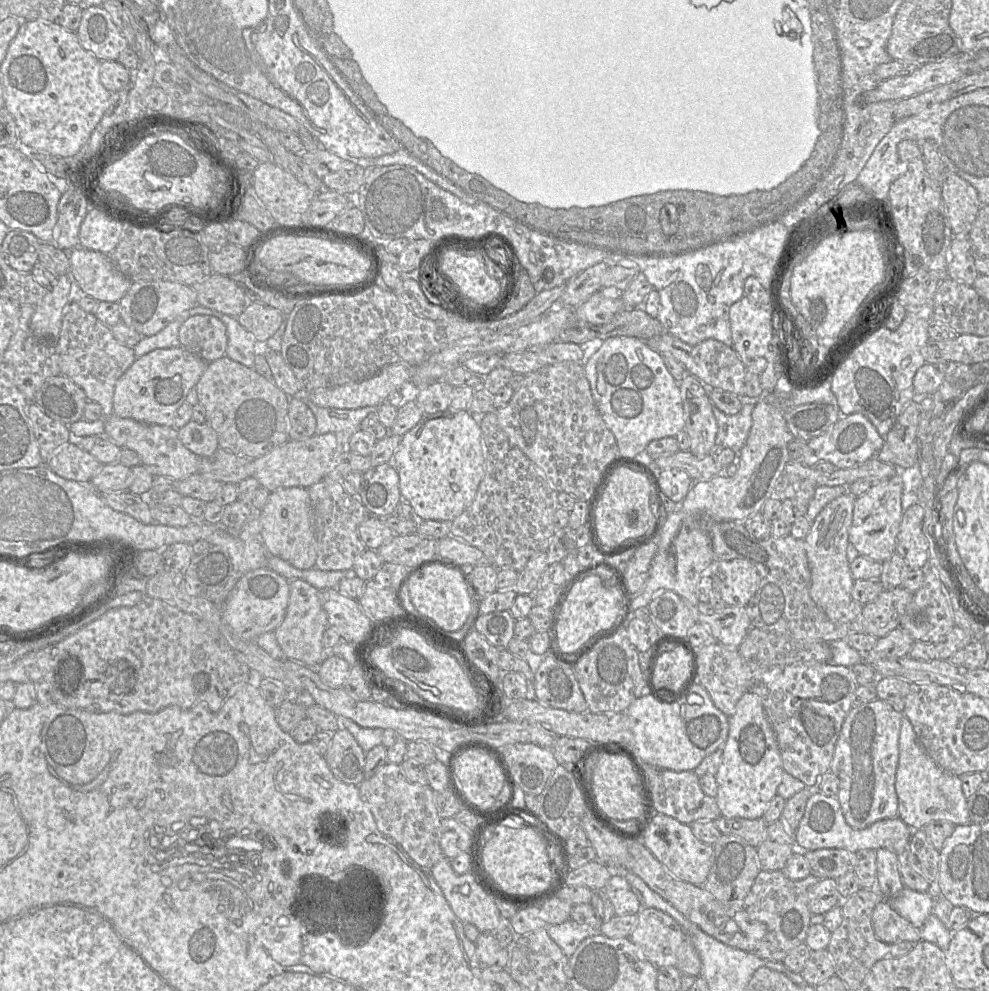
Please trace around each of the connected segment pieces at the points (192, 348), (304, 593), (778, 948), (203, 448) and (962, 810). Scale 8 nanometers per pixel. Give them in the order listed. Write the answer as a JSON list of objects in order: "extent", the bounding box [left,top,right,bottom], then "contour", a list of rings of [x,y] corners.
[{"extent":[179,315,227,362],"contour":[[[193,315],[180,326],[179,341],[181,347],[212,362],[226,354],[227,329],[215,316]]]},{"extent":[274,579,329,667],"contour":[[[302,579],[289,580],[289,602],[284,619],[274,630],[283,657],[308,667],[315,667],[322,661],[322,637],[329,626],[325,610],[320,602],[320,590]]]},{"extent":[743,870,821,962],"contour":[[[761,870],[759,872],[745,898],[743,908],[751,920],[758,921],[766,925],[767,933],[757,945],[757,949],[750,953],[765,960],[783,962],[790,950],[805,942],[808,928],[811,925],[810,920],[812,916],[812,913],[809,910],[809,893],[820,880],[821,879],[814,874],[810,874],[804,879],[794,881],[785,876],[782,870]]]},{"extent":[178,420,219,457],"contour":[[[190,420],[178,429],[178,437],[187,449],[200,457],[210,456],[219,448],[217,433],[207,422]]]},{"extent":[895,716,971,830],"contour":[[[903,716],[899,735],[899,760],[895,790],[898,797],[898,817],[911,829],[918,830],[932,821],[944,820],[956,825],[971,824],[967,798],[959,776],[941,769],[927,754],[913,729]]]}]

